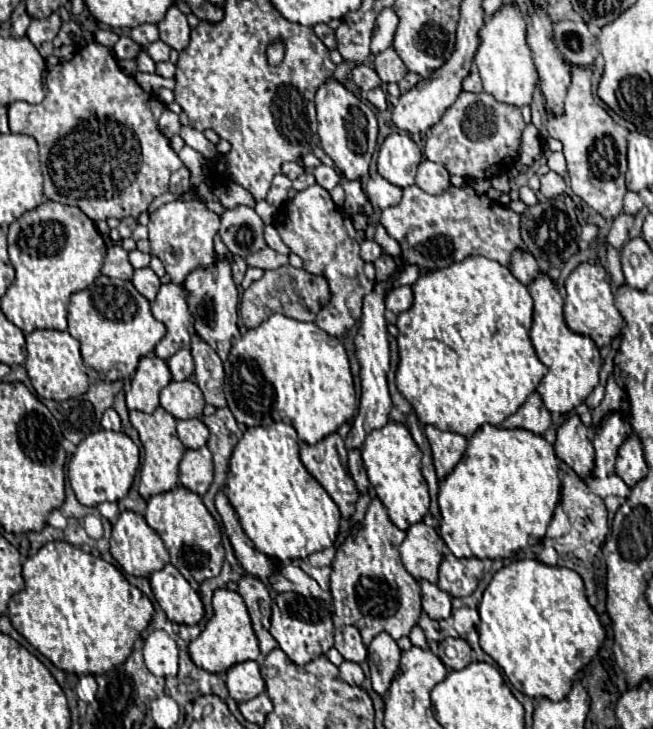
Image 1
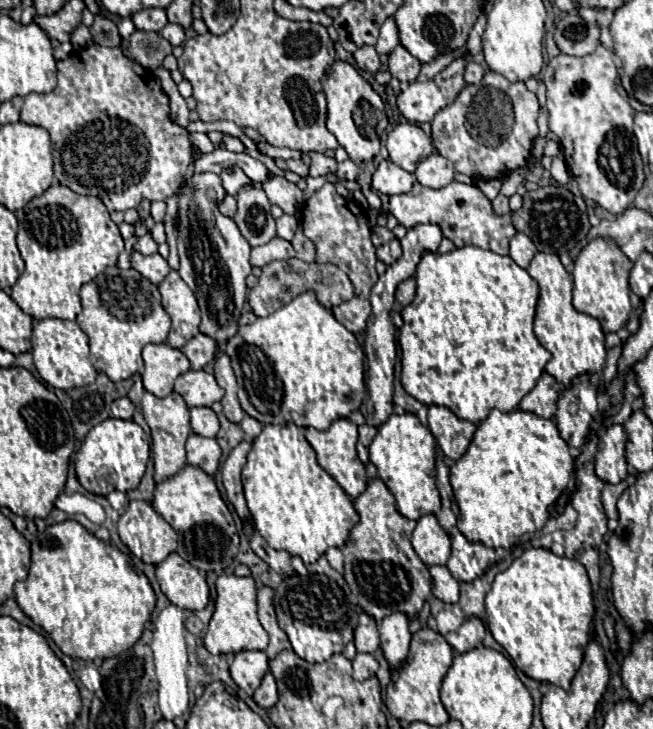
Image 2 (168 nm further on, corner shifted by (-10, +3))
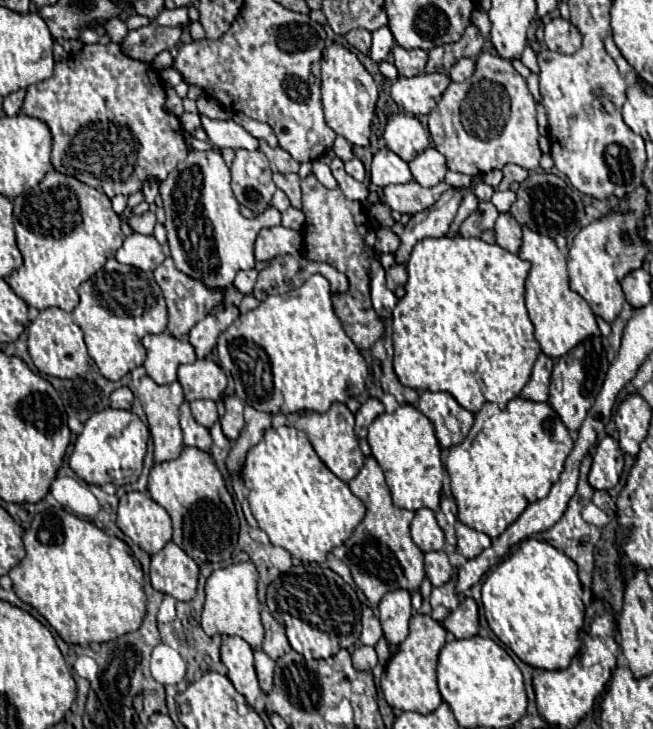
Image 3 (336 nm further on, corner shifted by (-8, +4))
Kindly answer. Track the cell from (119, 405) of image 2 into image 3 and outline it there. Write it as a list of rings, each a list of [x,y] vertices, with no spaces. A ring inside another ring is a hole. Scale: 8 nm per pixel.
[[[118,387],[110,397],[110,407],[130,409],[130,405],[132,405],[132,391],[128,387]]]

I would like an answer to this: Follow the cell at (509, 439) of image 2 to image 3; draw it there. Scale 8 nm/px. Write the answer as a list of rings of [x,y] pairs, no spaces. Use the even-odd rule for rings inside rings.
[[[514,397],[504,409],[496,403],[484,403],[482,409],[474,413],[474,425],[466,439],[450,447],[446,457],[446,471],[458,505],[458,519],[476,531],[490,535],[490,539],[496,539],[530,503],[548,495],[550,487],[558,481],[564,469],[564,461],[572,451],[572,445],[574,443],[566,425],[548,403],[534,403],[522,397]]]

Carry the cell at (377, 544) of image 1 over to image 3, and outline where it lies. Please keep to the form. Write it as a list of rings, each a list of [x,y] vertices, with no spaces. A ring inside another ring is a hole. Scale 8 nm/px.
[[[372,455],[364,459],[364,467],[348,485],[352,493],[358,495],[366,505],[366,517],[354,529],[352,537],[344,543],[348,549],[346,563],[352,571],[356,585],[364,591],[372,607],[380,603],[386,591],[402,587],[412,593],[420,587],[424,579],[424,553],[416,547],[416,543],[410,537],[410,521],[414,513],[394,507],[388,485],[384,481],[384,473]]]

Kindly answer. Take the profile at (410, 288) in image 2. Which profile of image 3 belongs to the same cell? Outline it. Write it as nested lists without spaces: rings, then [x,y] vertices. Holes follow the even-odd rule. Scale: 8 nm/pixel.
[[[392,265],[390,269],[386,269],[386,285],[396,297],[404,295],[404,283],[406,283],[406,267],[404,265]]]

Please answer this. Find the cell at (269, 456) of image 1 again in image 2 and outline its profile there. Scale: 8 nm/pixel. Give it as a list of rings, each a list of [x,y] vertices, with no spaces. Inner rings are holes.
[[[292,422],[284,426],[268,424],[262,428],[262,434],[252,442],[252,450],[248,452],[248,460],[242,468],[242,484],[244,484],[248,510],[254,518],[260,536],[264,536],[264,540],[274,550],[286,550],[292,556],[300,556],[304,564],[316,562],[330,546],[336,548],[342,546],[352,526],[358,522],[358,514],[354,510],[352,498],[346,496],[346,492],[338,486],[338,482],[330,478],[326,470],[320,468],[312,446],[306,442],[300,428]]]

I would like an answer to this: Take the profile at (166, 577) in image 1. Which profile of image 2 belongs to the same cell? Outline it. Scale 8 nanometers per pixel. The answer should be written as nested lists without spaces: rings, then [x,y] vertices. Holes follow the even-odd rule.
[[[176,552],[156,564],[156,580],[166,598],[178,608],[196,612],[204,610],[210,600],[206,578]]]

